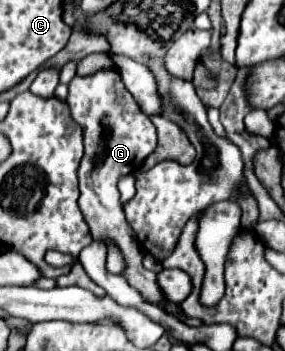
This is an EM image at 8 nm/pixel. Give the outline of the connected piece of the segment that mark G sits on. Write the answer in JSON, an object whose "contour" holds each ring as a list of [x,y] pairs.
{"contour":[[[110,68],[110,70],[98,70],[96,74],[90,74],[90,76],[80,76],[76,74],[72,78],[72,82],[68,84],[70,86],[70,94],[66,98],[68,106],[70,106],[70,112],[72,112],[72,118],[76,120],[76,124],[82,128],[84,132],[84,156],[82,156],[82,162],[80,162],[80,168],[78,168],[78,180],[80,180],[80,198],[78,198],[78,206],[84,214],[84,220],[88,222],[90,226],[90,232],[92,232],[92,238],[96,240],[102,240],[106,242],[108,238],[116,240],[116,244],[120,246],[122,254],[124,254],[124,260],[128,262],[126,266],[126,280],[138,288],[142,292],[142,296],[146,300],[150,300],[152,304],[164,304],[168,302],[168,298],[164,298],[160,294],[160,286],[156,282],[156,274],[146,270],[142,266],[142,258],[144,258],[144,250],[140,248],[140,242],[136,242],[136,234],[132,232],[132,228],[128,226],[126,218],[124,218],[124,210],[122,210],[122,204],[120,204],[120,192],[116,188],[116,182],[120,180],[120,176],[124,174],[134,174],[140,170],[142,162],[148,158],[148,154],[154,152],[156,148],[156,126],[152,124],[152,120],[140,110],[138,102],[132,98],[132,94],[128,94],[120,74]]]}

